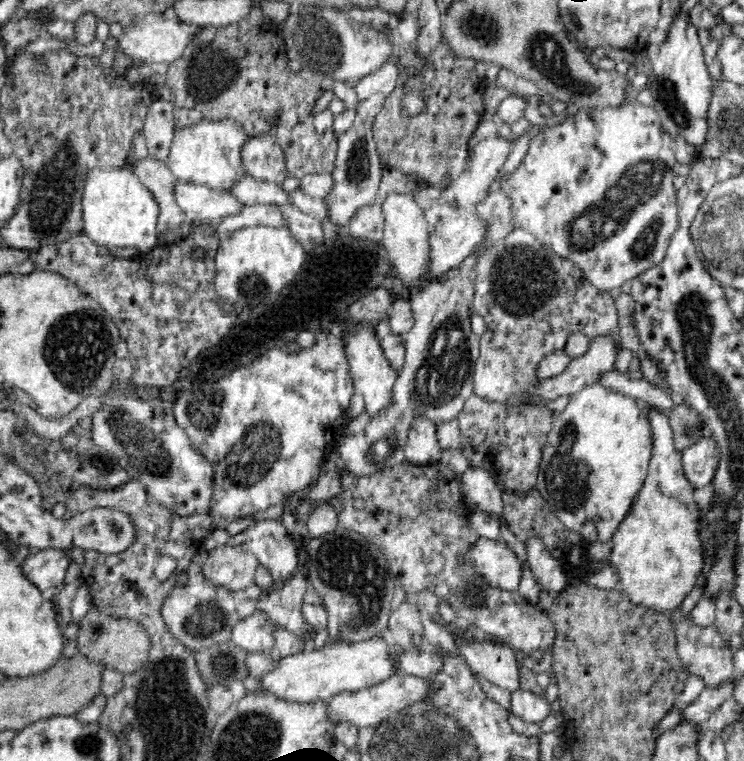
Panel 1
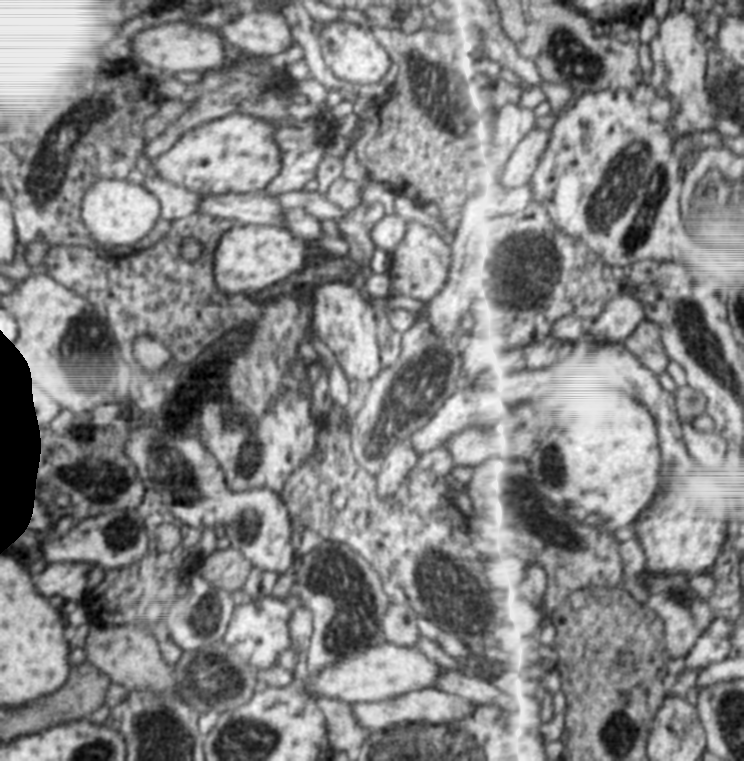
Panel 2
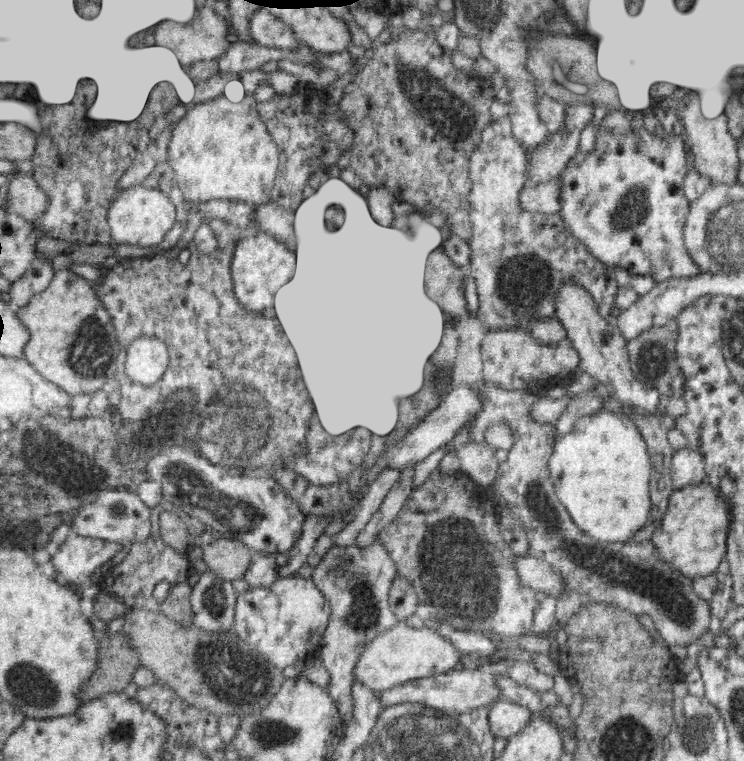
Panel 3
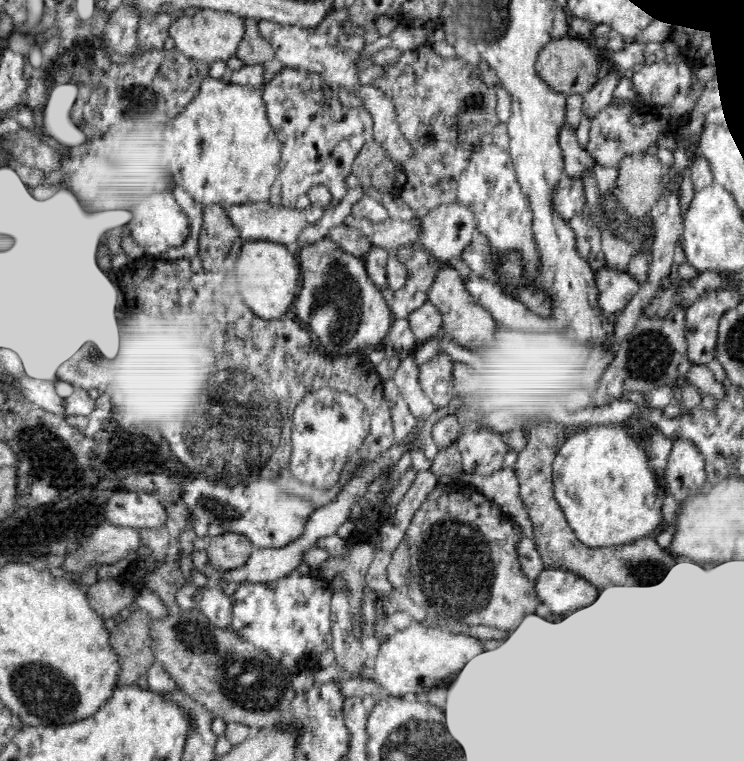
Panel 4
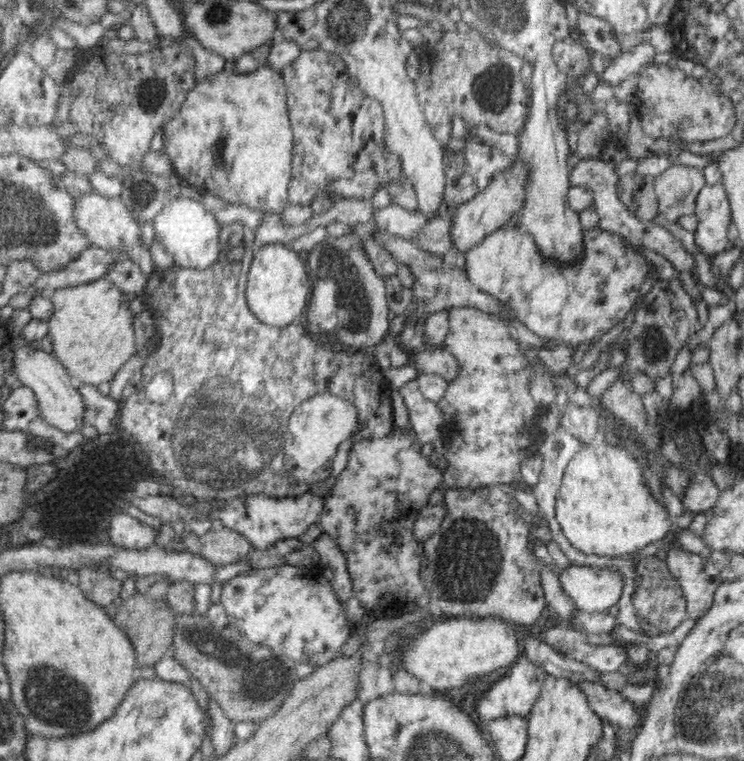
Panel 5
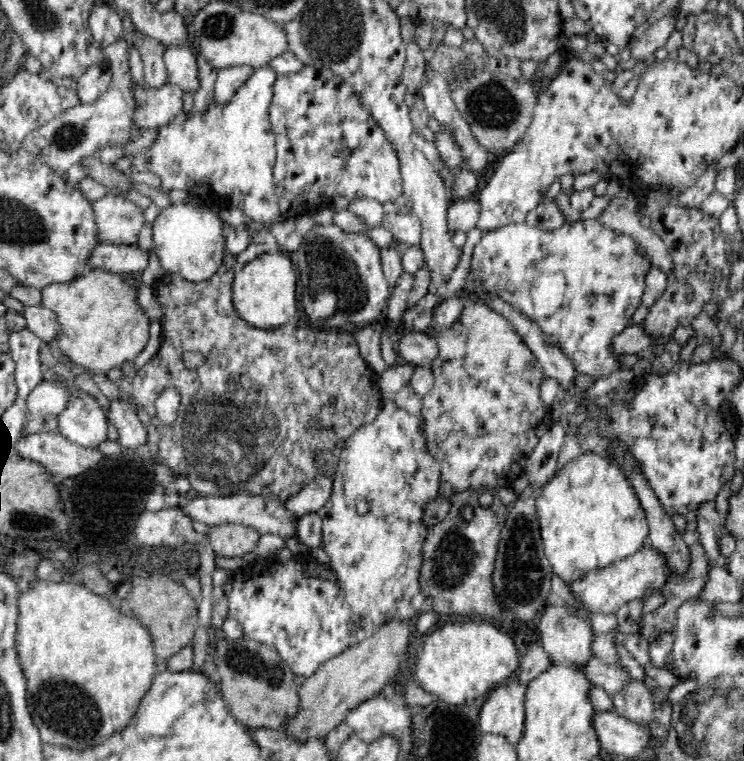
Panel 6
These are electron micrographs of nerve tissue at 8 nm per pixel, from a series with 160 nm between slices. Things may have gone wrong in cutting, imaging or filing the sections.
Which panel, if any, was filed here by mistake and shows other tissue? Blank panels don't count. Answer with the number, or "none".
none

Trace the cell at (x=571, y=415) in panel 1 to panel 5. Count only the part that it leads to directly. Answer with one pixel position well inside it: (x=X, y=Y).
(x=607, y=509)

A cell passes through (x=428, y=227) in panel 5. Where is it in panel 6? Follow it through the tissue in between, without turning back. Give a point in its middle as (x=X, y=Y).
(x=465, y=213)

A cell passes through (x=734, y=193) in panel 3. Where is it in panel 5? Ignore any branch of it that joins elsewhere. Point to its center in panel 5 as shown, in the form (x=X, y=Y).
(x=714, y=213)

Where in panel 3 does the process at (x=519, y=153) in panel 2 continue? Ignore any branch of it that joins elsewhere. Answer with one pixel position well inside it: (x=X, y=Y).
(x=546, y=162)

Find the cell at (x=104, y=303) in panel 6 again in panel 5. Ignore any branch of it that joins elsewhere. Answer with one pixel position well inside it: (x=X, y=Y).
(x=93, y=333)

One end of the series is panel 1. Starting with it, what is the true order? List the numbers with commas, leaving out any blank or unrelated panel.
1, 2, 3, 4, 5, 6

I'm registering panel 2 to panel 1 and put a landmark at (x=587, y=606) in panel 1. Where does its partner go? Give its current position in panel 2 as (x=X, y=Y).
(x=582, y=600)

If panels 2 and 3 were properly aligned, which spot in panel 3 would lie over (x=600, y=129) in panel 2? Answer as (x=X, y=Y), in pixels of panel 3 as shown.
(x=603, y=153)

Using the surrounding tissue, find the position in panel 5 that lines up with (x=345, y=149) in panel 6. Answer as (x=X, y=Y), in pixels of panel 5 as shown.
(x=357, y=142)

